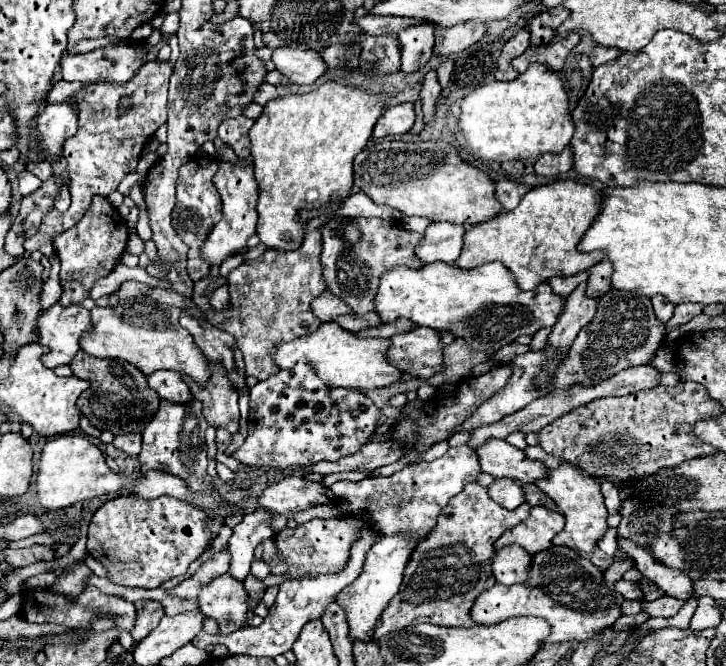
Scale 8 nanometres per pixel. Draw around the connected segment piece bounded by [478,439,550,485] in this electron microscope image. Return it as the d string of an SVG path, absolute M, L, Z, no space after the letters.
M490 439L490 443L478 447L478 455L482 471L492 477L510 477L526 485L544 479L550 473L542 461L528 459L524 451L508 445L502 439Z

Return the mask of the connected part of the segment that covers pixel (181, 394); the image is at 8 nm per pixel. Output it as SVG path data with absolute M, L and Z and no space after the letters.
M156 371L148 377L150 389L158 393L160 399L172 401L172 403L190 403L192 393L184 379L180 375L174 375L174 371Z

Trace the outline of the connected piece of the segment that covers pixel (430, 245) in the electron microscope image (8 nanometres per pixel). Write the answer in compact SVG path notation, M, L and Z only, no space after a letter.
M432 223L420 245L416 247L416 255L422 259L422 263L454 263L460 257L462 249L462 237L466 233L466 227L456 223Z

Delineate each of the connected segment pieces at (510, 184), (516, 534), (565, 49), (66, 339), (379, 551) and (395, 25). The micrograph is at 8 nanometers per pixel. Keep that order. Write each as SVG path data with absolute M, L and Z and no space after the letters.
M500 181L496 183L496 197L504 205L504 209L514 209L520 203L522 195L526 195L530 189L532 185L524 185L516 181Z
M532 507L532 515L520 525L502 533L502 537L494 543L496 549L502 549L510 543L522 545L530 553L544 551L552 547L552 539L564 527L564 517L546 507Z
M570 33L568 37L562 37L558 41L550 41L538 47L528 47L518 59L514 59L512 67L518 73L524 73L530 63L542 63L554 71L560 71L564 67L564 61L568 53L578 45L580 33Z
M56 303L40 315L38 331L42 331L40 345L50 347L50 353L44 355L42 363L50 369L68 365L80 351L80 337L92 331L90 311L80 305L60 307Z
M384 537L380 543L374 543L372 549L366 553L366 561L358 579L354 579L348 587L344 587L336 595L336 603L344 609L348 621L348 637L350 641L374 641L374 631L380 625L380 617L388 607L390 599L398 593L402 583L404 567L414 551L414 541L404 537Z
M366 15L356 19L356 23L364 29L366 35L384 35L384 33L400 33L402 29L422 25L428 21L414 17L394 17L394 15Z

